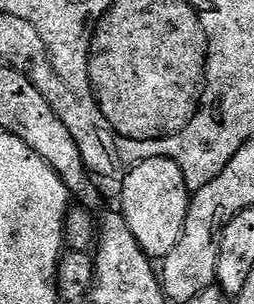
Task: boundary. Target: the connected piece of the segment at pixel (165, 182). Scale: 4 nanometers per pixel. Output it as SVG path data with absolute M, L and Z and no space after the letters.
M164 157L145 159L138 165L128 168L123 181L123 206L121 212L129 231L133 231L133 239L152 259L162 259L177 247L177 239L181 239L181 231L185 227L185 215L191 206L192 194L187 191L185 175L181 175L181 167Z

